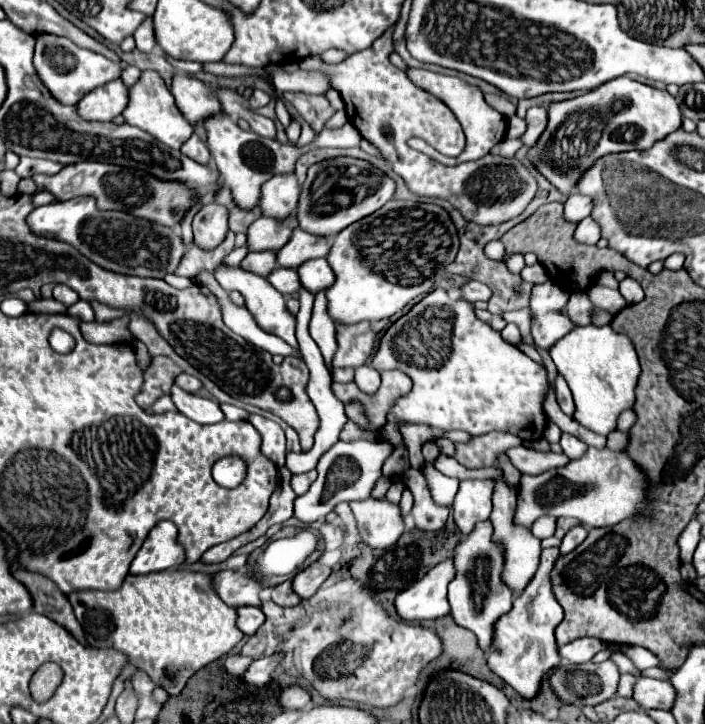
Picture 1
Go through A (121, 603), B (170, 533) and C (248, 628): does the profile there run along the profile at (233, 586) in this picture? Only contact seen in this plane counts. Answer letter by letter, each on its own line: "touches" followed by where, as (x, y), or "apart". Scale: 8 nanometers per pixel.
A: touches (218, 596)
B: apart
C: touches (247, 605)

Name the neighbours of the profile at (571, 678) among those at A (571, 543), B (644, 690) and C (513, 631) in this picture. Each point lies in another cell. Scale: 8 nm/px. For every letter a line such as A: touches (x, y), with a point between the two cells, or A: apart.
A: apart
B: apart
C: touches (551, 671)

